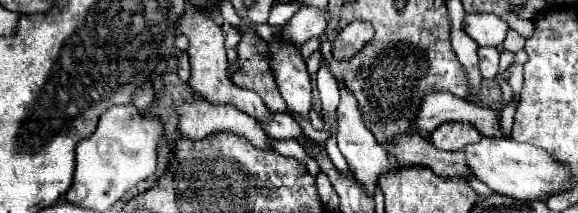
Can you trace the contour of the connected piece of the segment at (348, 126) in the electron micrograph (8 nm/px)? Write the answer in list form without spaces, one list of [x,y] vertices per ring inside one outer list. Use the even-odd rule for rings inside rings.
[[[343,84],[339,86],[339,90],[341,90],[341,102],[339,102],[339,108],[337,108],[337,118],[339,118],[337,144],[339,144],[339,150],[341,150],[341,154],[345,156],[345,160],[349,164],[349,170],[353,172],[355,180],[365,184],[369,194],[373,194],[375,186],[377,186],[377,176],[391,170],[393,166],[389,162],[389,156],[387,156],[385,148],[381,144],[377,144],[377,140],[373,138],[373,132],[365,126],[359,104],[357,104],[357,98]]]

